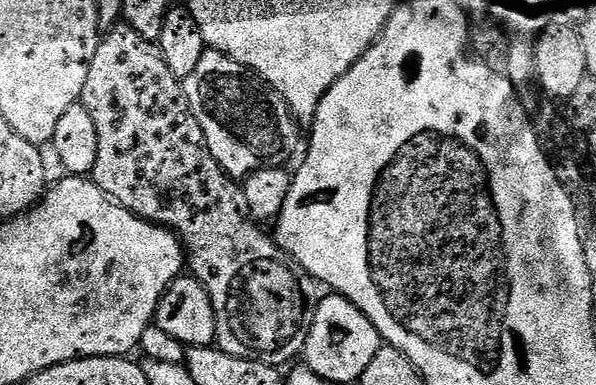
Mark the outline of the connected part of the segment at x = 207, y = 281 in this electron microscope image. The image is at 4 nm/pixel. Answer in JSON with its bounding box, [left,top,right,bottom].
[81,24,321,368]

